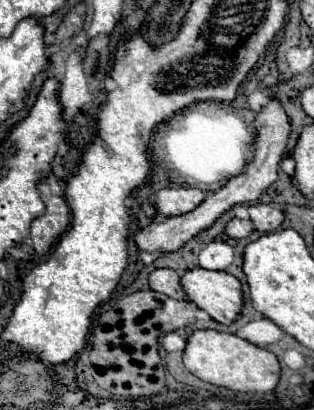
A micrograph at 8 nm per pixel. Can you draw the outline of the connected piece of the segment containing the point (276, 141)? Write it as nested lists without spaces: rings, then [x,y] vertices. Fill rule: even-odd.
[[[269,100],[261,112],[257,114],[255,118],[255,128],[257,128],[257,140],[255,140],[255,156],[253,156],[253,162],[247,166],[247,170],[241,174],[241,176],[235,176],[231,178],[221,190],[217,192],[209,192],[207,198],[191,212],[187,214],[181,214],[181,216],[171,216],[171,218],[165,218],[163,222],[151,222],[147,228],[139,230],[137,236],[135,236],[135,242],[139,246],[141,252],[155,252],[155,250],[163,250],[163,252],[173,252],[173,250],[179,250],[183,244],[187,244],[191,238],[195,238],[197,234],[201,234],[203,230],[207,230],[209,226],[215,224],[215,220],[229,212],[235,204],[245,204],[245,202],[255,202],[263,190],[273,184],[277,180],[277,170],[279,170],[279,162],[281,162],[281,156],[283,156],[283,150],[287,146],[287,140],[289,140],[289,132],[291,132],[291,126],[289,126],[289,118],[281,106],[281,102],[277,100]]]

